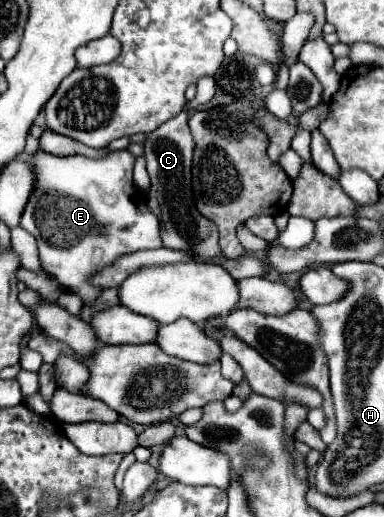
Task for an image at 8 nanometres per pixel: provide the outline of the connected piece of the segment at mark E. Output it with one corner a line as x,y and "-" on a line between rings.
37,150
27,156
27,162
35,170
35,188
29,196
29,202
25,204
19,226
23,226
29,234
35,236
41,268
53,278
57,278
65,290
79,294
83,302
93,302
101,292
101,288
93,288
87,282
91,274
95,274
123,254
163,246
157,216
149,212
145,196
133,186
135,156
129,150
109,150
101,158
55,156

